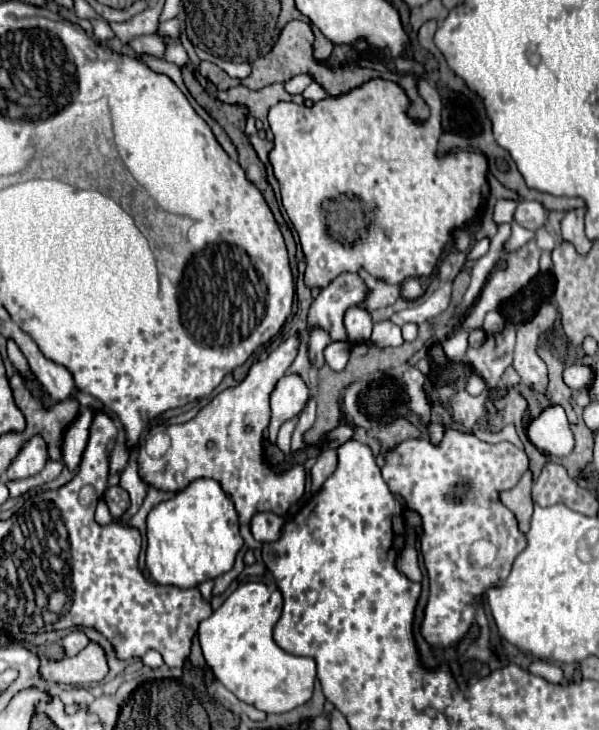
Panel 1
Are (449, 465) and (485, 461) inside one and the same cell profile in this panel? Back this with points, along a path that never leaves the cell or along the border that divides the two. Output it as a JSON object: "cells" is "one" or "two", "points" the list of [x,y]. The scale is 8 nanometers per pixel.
{"cells":"one","points":[[467,460]]}

